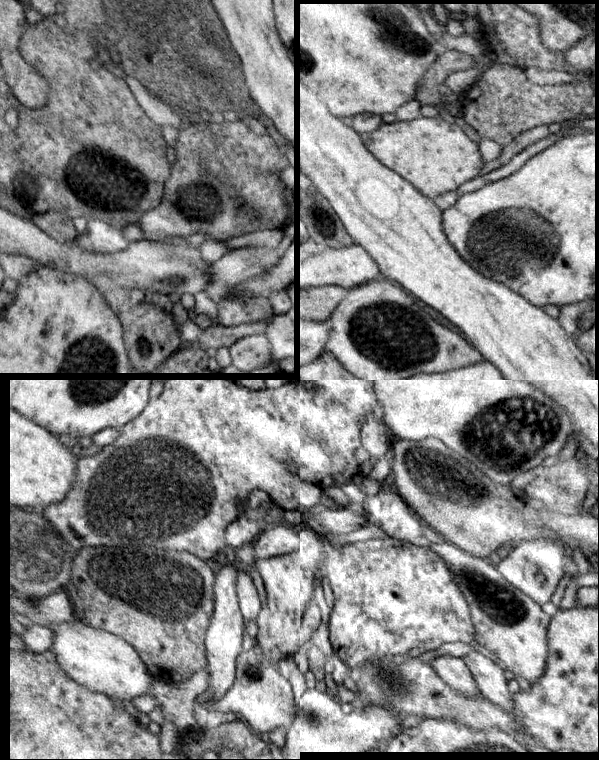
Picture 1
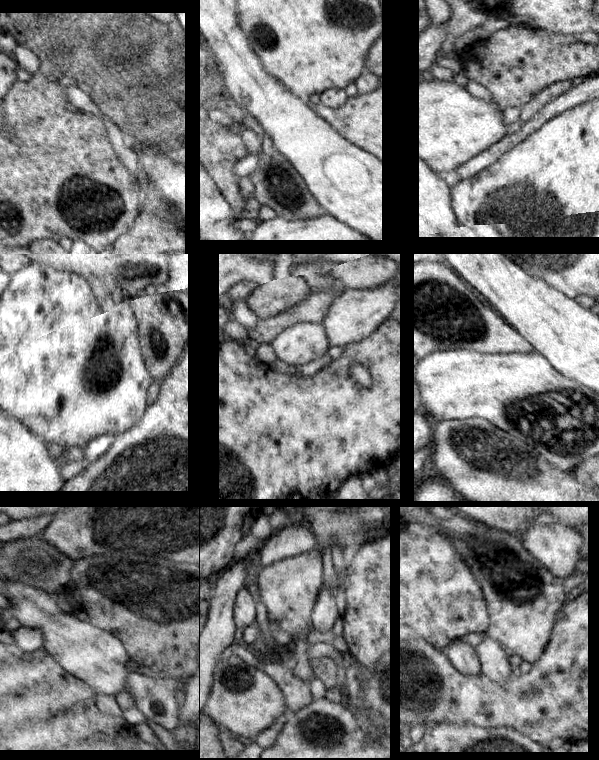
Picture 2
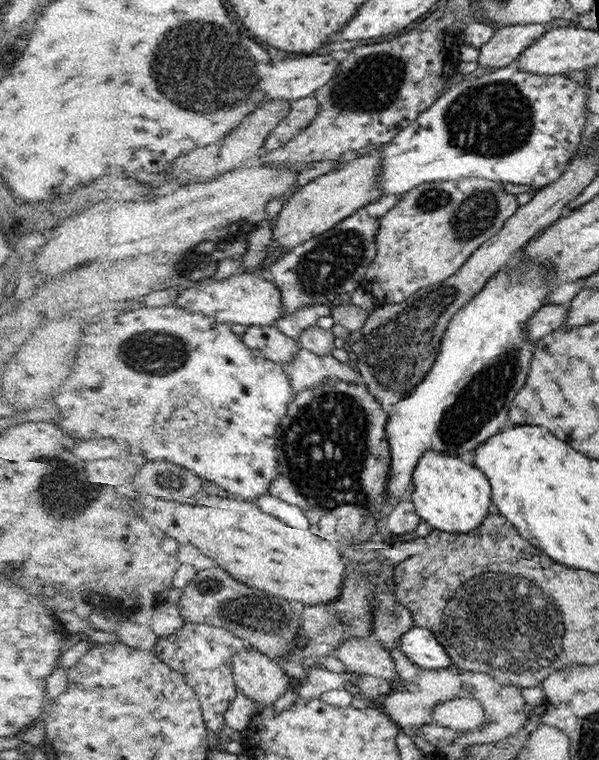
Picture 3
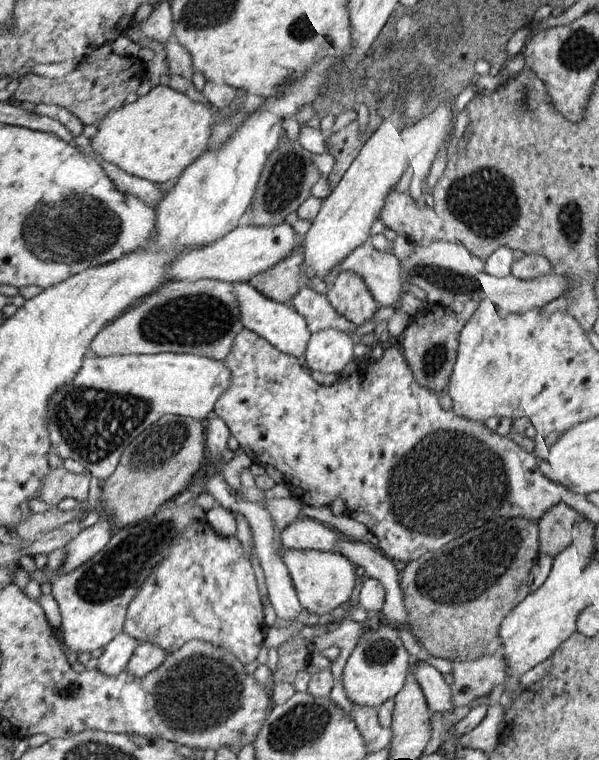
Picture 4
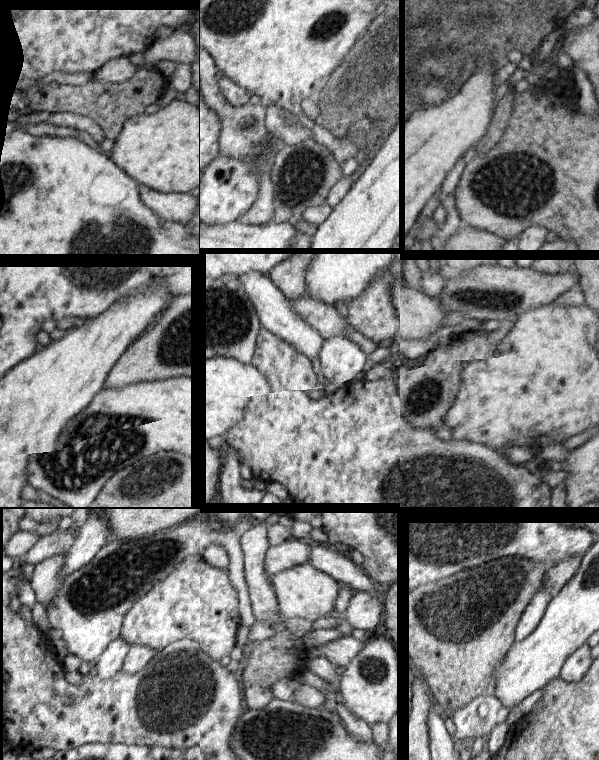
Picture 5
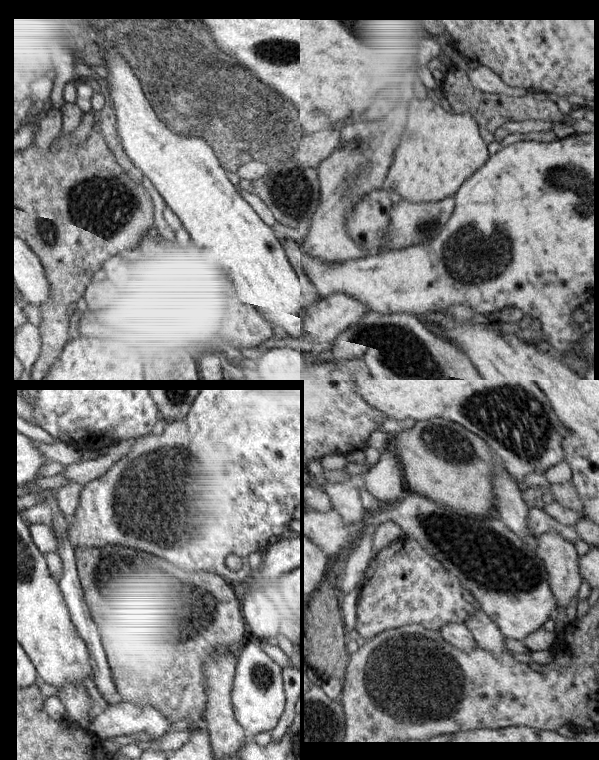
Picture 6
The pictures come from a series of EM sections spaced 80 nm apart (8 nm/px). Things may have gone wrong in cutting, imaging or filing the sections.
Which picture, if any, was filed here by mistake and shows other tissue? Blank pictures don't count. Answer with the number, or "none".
3

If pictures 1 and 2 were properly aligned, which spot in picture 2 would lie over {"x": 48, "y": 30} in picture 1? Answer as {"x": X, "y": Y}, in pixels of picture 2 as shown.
{"x": 33, "y": 85}

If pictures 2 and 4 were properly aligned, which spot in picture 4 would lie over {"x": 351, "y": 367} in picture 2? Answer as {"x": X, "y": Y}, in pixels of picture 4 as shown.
{"x": 284, "y": 378}

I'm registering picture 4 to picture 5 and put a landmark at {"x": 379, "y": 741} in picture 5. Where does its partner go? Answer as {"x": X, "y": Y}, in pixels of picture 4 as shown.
{"x": 385, "y": 717}

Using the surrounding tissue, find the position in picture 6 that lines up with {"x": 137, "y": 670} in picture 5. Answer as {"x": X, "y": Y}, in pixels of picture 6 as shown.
{"x": 464, "y": 655}

